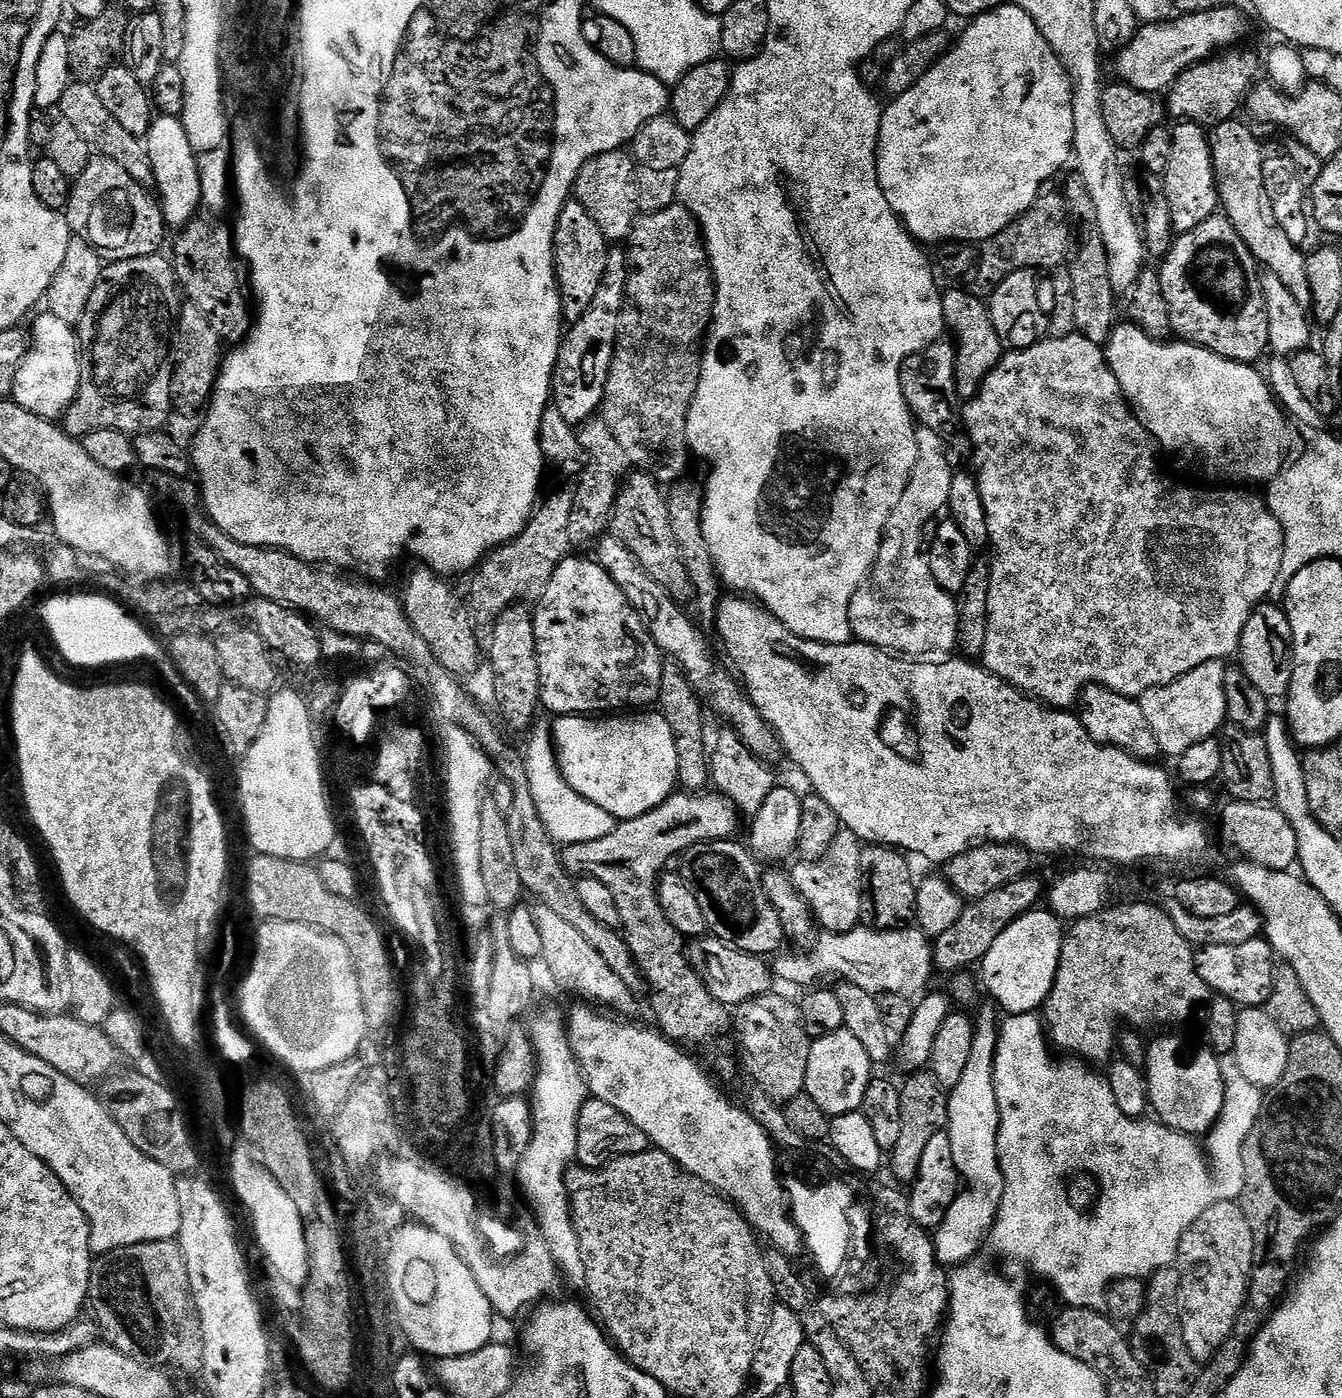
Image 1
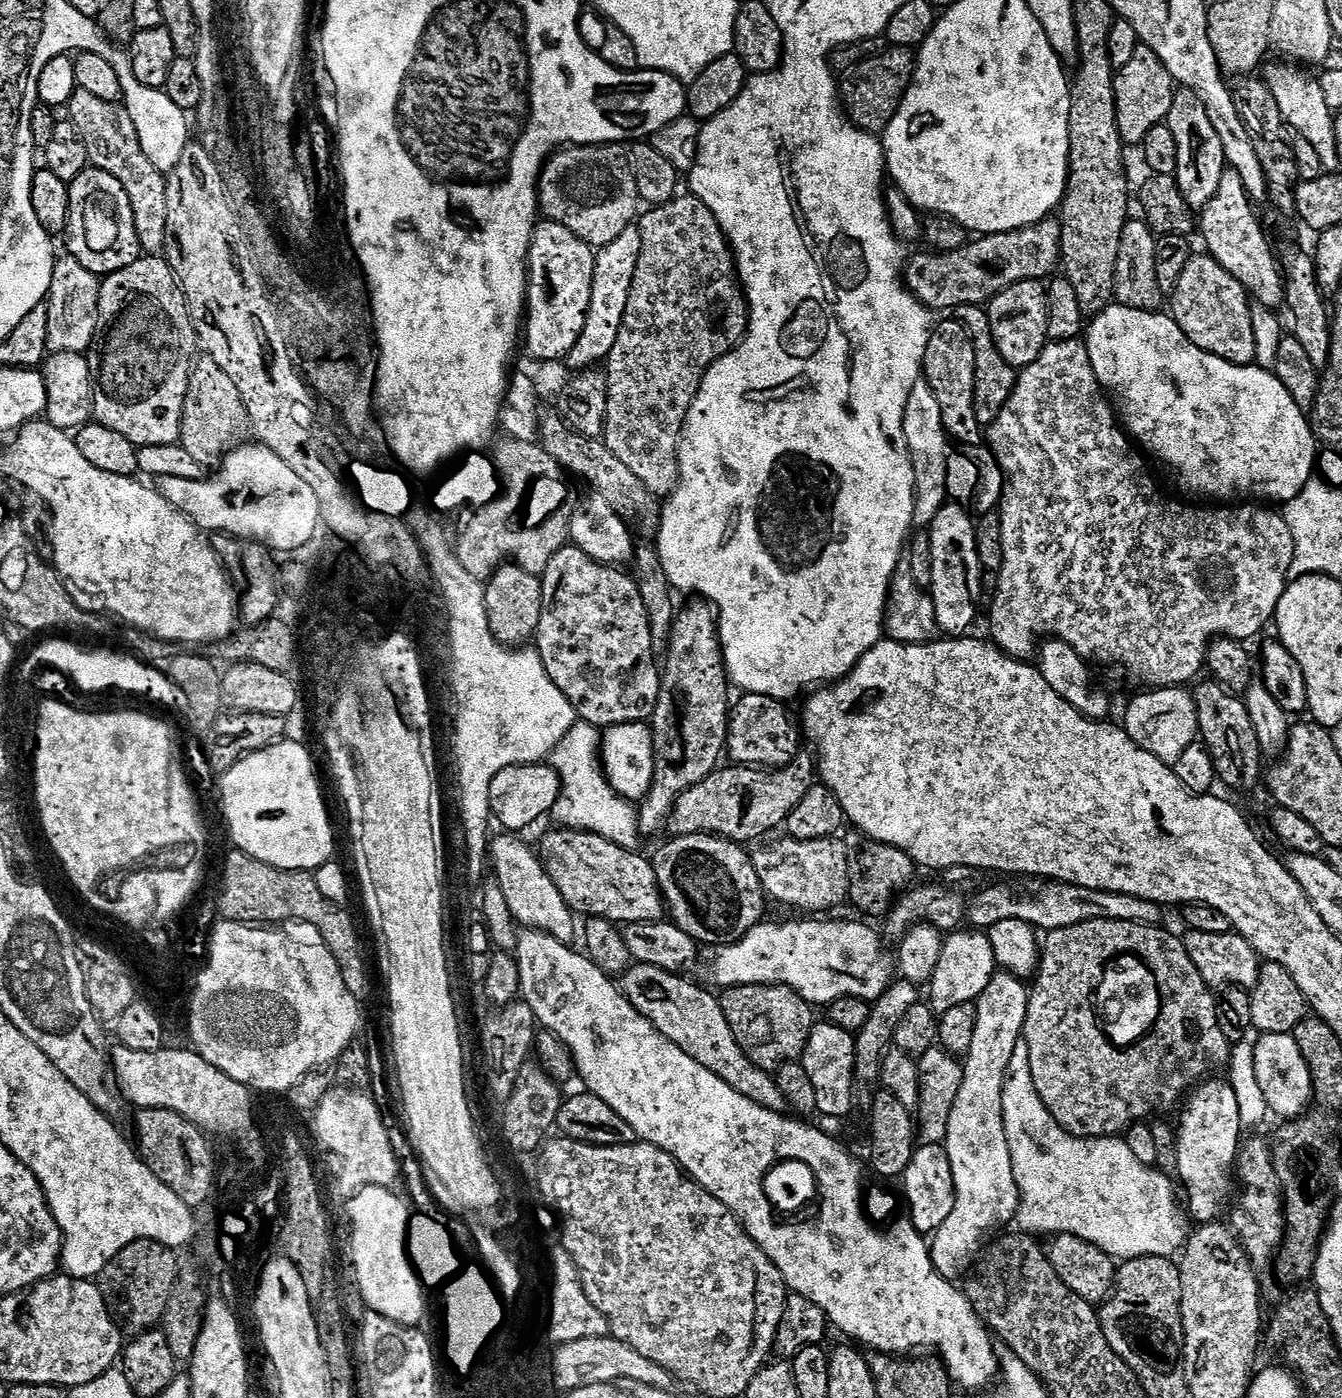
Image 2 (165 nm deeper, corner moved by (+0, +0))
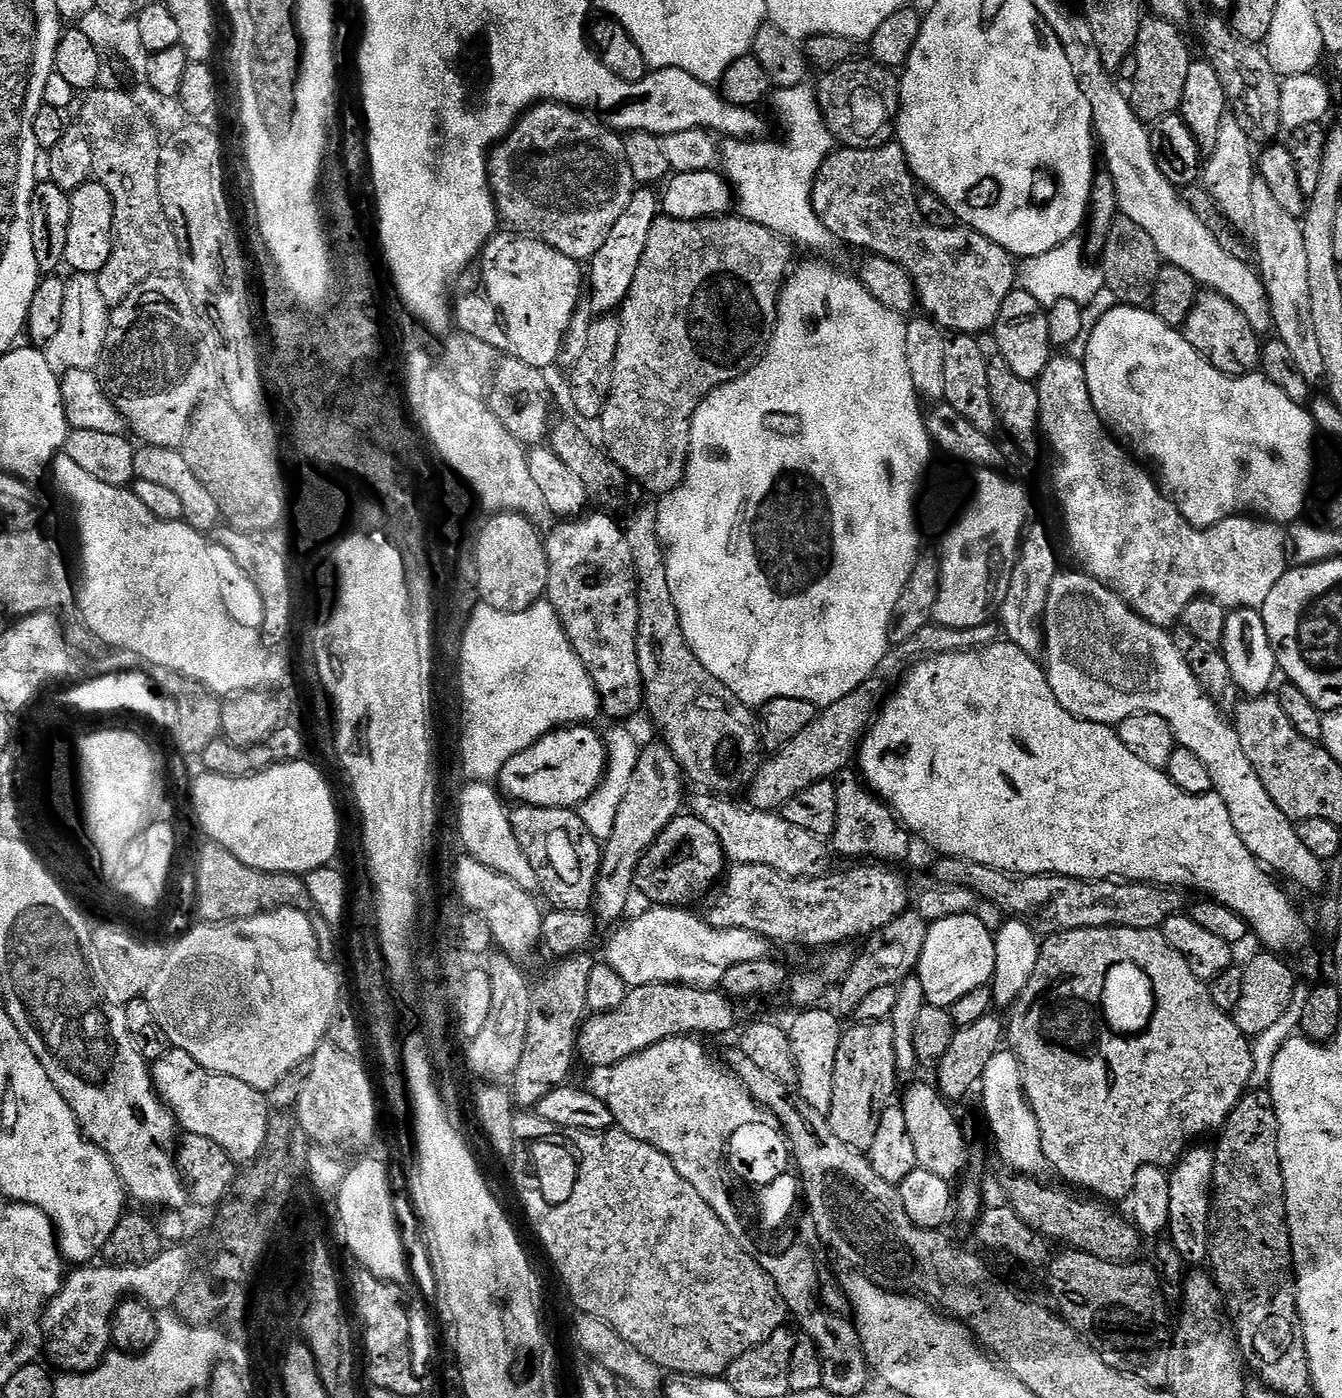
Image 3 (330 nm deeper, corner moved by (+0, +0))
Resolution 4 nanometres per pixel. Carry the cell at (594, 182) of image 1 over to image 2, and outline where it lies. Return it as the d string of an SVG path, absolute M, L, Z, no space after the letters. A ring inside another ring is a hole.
M572 144L553 152L540 174L538 191L540 212L596 250L633 227L642 212L632 158L624 144Z

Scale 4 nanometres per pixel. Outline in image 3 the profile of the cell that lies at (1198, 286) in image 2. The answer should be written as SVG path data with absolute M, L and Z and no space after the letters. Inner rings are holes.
M1211 290L1197 295L1196 304L1190 310L1190 318L1184 324L1184 337L1209 360L1219 372L1227 372L1230 376L1246 376L1260 368L1262 340L1246 322L1246 314L1234 306L1220 293Z

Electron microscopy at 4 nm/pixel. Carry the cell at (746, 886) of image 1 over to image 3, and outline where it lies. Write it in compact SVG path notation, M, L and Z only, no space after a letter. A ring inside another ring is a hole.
M680 814L666 826L656 843L649 849L647 855L641 858L640 867L636 869L635 887L653 905L670 908L687 909L688 904L696 904L712 887L715 889L721 883L726 872L726 857L714 830L697 819L694 814Z

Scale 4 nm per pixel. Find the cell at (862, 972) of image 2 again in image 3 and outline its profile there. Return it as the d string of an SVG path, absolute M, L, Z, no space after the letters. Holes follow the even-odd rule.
M652 906L649 909L637 920L632 920L629 924L621 923L616 929L621 928L613 934L612 941L608 944L606 963L629 989L651 984L690 984L693 988L712 988L723 981L724 975L732 966L765 959L766 942L753 932L713 928L704 922L700 924L696 917L691 916L691 911L682 908Z

